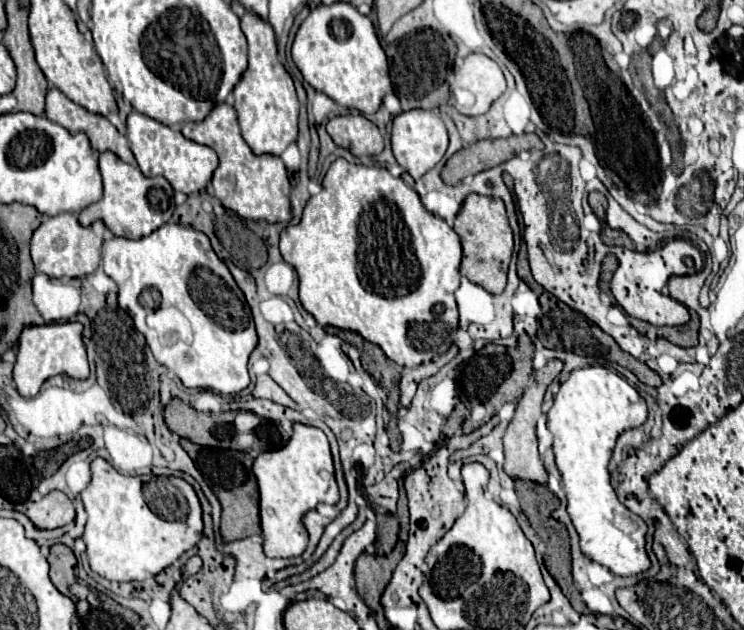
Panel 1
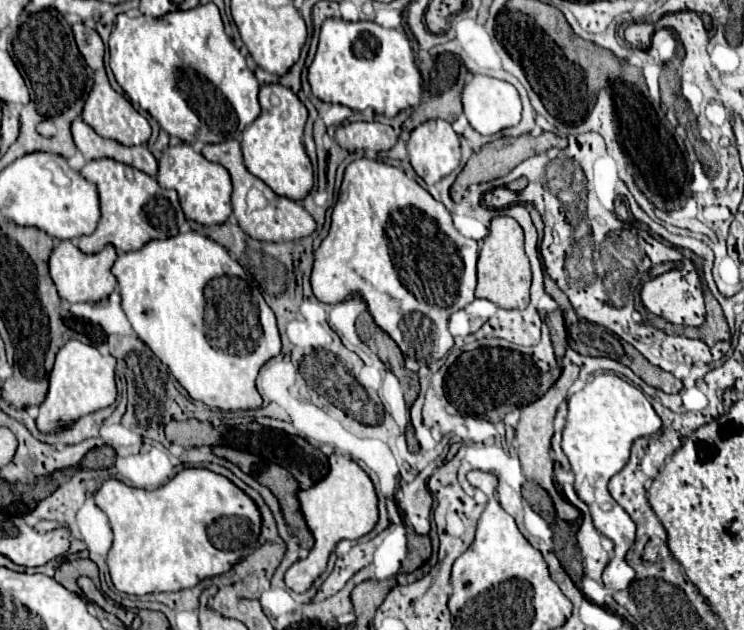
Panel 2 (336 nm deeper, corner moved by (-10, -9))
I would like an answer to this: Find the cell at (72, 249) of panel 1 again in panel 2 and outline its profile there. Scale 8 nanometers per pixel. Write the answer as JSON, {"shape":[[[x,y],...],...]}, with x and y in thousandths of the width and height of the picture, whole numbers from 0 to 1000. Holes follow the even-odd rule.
{"shape":[[[83,381],[67,406],[67,435],[70,435],[70,444],[78,457],[78,463],[81,463],[81,473],[91,476],[97,483],[132,479],[137,473],[145,473],[151,467],[151,460],[156,457],[156,441],[148,432],[153,413],[156,413],[153,390],[142,390],[137,400],[118,406],[99,384]]]}

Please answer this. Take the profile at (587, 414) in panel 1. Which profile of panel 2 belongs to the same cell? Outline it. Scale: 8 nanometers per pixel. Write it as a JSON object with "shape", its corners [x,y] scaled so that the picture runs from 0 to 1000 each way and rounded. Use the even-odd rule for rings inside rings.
{"shape":[[[806,594],[796,606],[790,606],[763,635],[763,651],[763,667],[755,686],[755,714],[763,724],[769,749],[774,756],[772,778],[777,790],[790,800],[798,835],[828,867],[825,886],[812,905],[812,927],[820,940],[839,937],[852,921],[852,905],[841,895],[839,883],[852,863],[855,835],[847,819],[841,819],[839,806],[820,787],[815,768],[841,740],[849,702],[860,692],[884,686],[890,679],[890,667],[884,663],[863,619],[852,616],[849,610],[825,594]]]}

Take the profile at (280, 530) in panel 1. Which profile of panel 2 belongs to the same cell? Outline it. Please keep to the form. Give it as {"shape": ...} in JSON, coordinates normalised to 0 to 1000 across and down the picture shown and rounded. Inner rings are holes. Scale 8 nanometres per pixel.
{"shape":[[[449,721],[444,724],[444,749],[438,762],[430,762],[417,778],[403,778],[401,790],[414,838],[425,854],[425,863],[417,873],[414,886],[387,902],[384,930],[395,940],[411,940],[422,927],[422,921],[438,905],[441,886],[457,857],[478,857],[503,841],[503,835],[508,832],[508,787],[497,756],[473,727],[462,721]]]}

